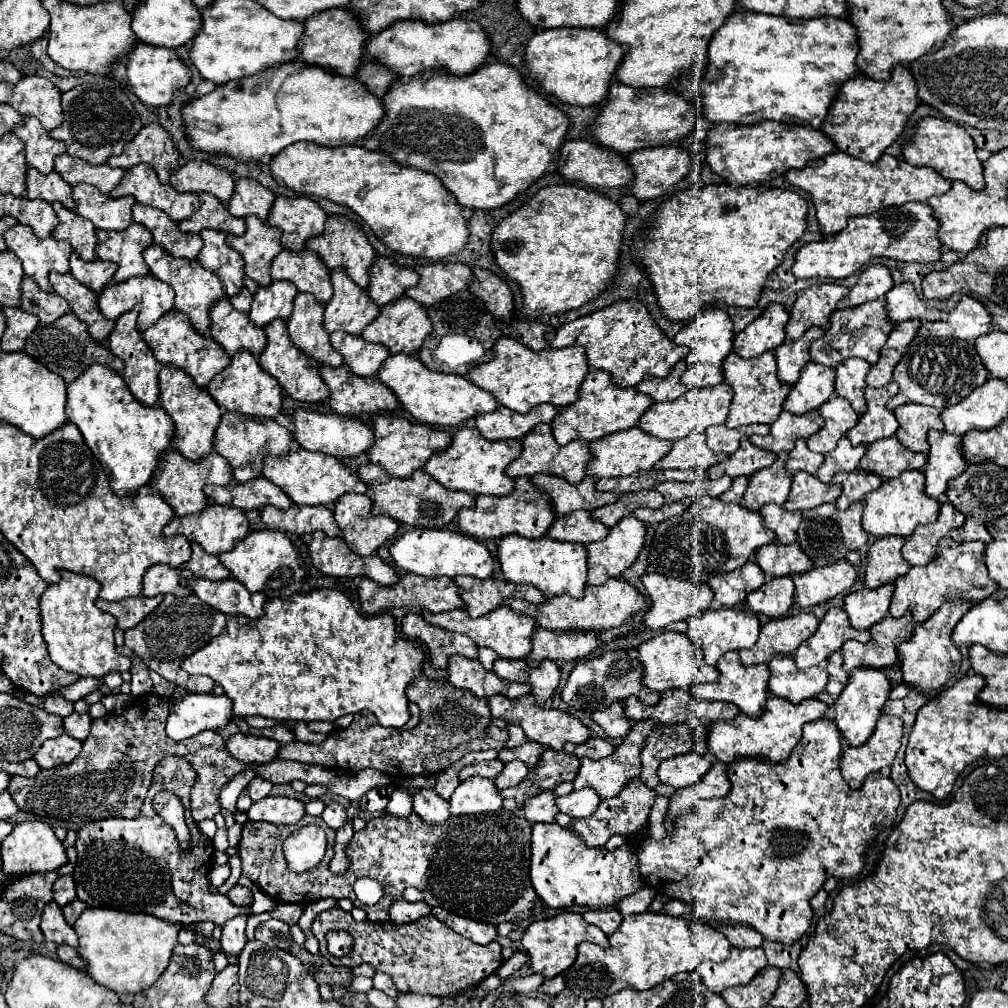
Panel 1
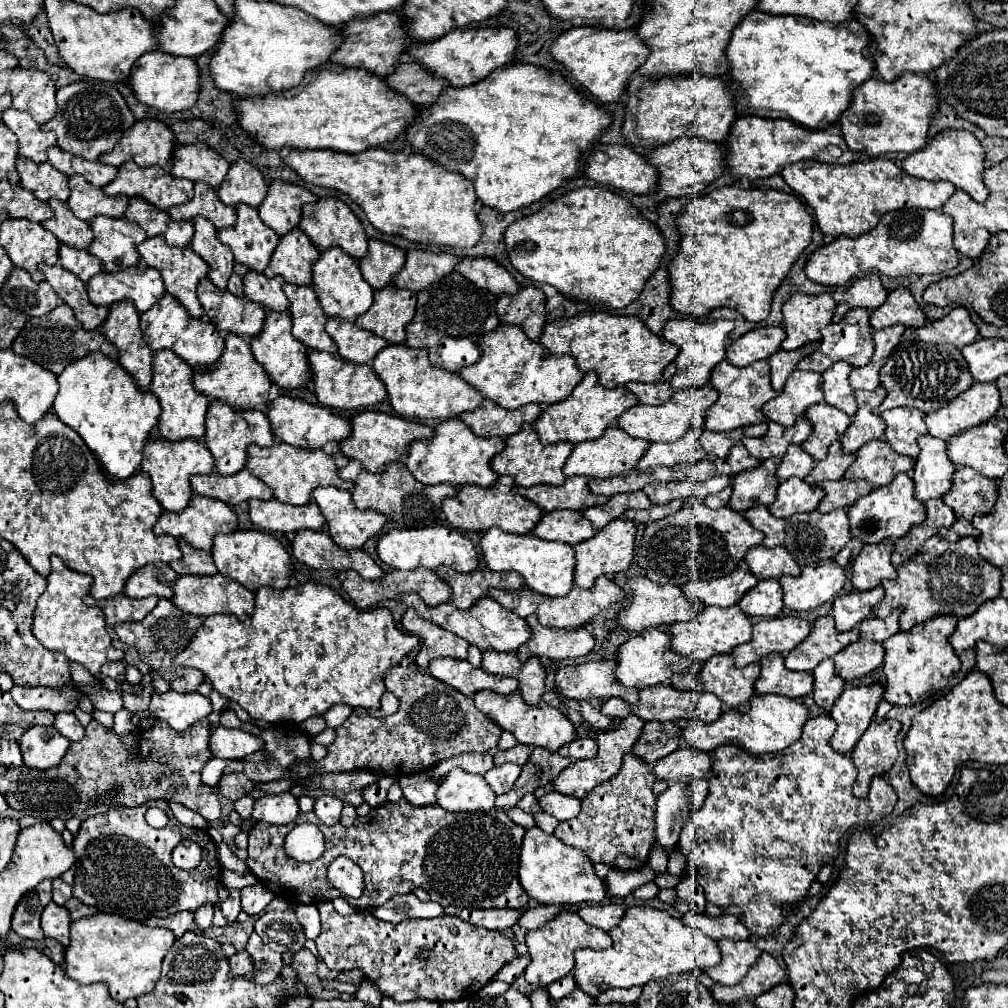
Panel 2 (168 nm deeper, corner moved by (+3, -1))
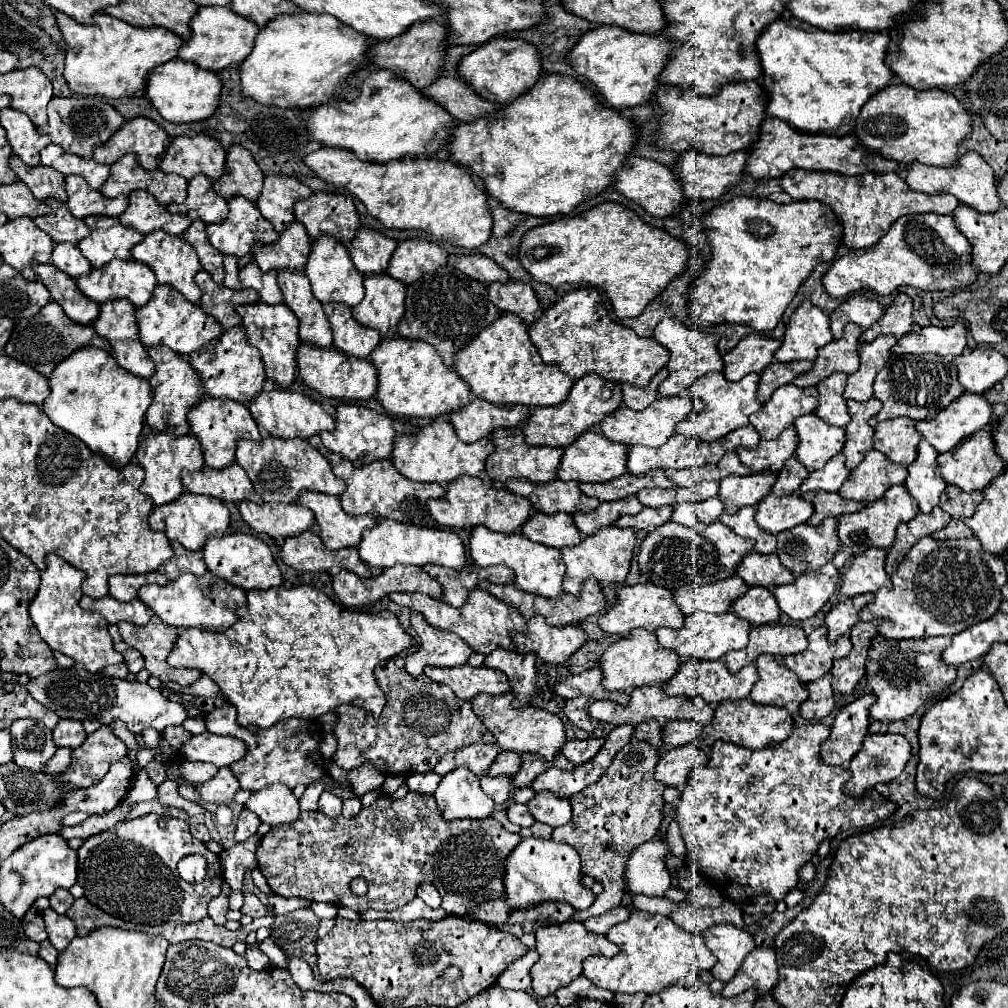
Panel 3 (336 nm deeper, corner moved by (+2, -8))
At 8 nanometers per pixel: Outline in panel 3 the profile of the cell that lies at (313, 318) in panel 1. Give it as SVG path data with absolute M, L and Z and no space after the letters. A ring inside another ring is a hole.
M278 272L278 284L284 294L284 304L300 320L300 340L318 348L332 348L332 328L322 310L322 304L314 298L306 274Z

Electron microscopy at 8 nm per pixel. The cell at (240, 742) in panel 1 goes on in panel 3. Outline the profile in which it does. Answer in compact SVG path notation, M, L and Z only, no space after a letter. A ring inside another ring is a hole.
M204 732L204 734L192 736L188 744L182 746L182 756L192 762L210 762L222 768L246 756L246 744L230 736L216 736L216 734Z

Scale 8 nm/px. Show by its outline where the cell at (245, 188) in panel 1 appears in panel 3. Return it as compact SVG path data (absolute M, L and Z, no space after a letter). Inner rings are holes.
M238 146L228 152L226 170L222 178L214 182L214 190L226 200L244 196L246 200L256 202L258 194L262 192L262 184L264 184L262 170L258 168L250 152Z

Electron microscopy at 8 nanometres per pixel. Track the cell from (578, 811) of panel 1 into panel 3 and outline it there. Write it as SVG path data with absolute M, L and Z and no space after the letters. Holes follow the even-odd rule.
M540 792L528 802L530 814L552 828L562 826L572 820L572 806L568 800L562 800L550 792Z

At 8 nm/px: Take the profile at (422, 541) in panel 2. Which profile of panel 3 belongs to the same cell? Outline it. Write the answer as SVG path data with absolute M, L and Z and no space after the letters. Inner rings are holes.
M382 518L374 530L370 528L364 532L364 538L358 546L358 554L368 566L376 566L376 568L390 568L394 564L412 564L422 568L426 564L438 564L460 572L466 566L466 550L454 530L410 526L386 518Z

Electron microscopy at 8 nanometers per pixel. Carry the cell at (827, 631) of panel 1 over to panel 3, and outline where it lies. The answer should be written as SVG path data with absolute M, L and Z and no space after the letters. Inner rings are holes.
M826 626L816 628L808 636L808 648L802 654L792 654L784 658L784 666L790 668L804 684L828 674L832 668L834 652L826 634L828 634Z

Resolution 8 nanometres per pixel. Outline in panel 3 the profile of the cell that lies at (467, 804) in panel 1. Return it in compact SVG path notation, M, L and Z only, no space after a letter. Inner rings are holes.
M468 768L448 772L440 780L434 798L446 820L488 818L494 810L494 800L480 788L480 778Z

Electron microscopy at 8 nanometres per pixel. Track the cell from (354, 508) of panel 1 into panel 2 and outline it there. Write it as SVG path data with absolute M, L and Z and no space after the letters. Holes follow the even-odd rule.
M317 487L313 489L313 503L319 505L325 521L327 521L327 533L331 539L343 547L343 549L359 549L365 541L377 537L385 525L385 515L377 511L357 511L357 507L351 501L349 491L341 491L337 487Z

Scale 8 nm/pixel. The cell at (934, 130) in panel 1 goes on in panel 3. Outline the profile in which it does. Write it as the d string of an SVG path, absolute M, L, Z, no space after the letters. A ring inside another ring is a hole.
M968 150L966 154L962 154L958 158L958 164L948 166L948 168L938 168L938 166L926 166L926 164L920 164L920 162L912 162L910 168L908 168L906 184L912 190L926 192L926 194L940 194L940 192L954 194L962 204L966 204L966 206L970 206L978 212L996 212L998 208L1004 206L1000 202L998 194L996 194L996 178L994 178L992 168L974 150Z

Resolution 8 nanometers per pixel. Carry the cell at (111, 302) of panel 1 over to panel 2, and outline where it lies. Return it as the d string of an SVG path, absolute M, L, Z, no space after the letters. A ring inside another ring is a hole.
M145 263L115 273L101 271L91 277L85 287L93 305L109 307L113 301L131 299L139 313L147 311L165 295L161 273Z

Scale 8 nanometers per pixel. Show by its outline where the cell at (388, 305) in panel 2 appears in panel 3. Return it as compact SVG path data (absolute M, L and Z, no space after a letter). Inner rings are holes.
M388 274L364 278L366 296L362 304L352 308L354 320L366 328L374 328L382 338L394 338L398 334L398 322L404 316L406 286Z

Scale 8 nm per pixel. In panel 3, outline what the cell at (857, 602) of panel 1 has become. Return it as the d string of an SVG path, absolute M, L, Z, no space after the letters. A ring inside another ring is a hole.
M860 594L854 598L846 598L832 606L832 610L826 616L826 626L828 626L828 640L834 642L840 636L846 636L854 624L860 620L858 614L860 610L874 600L874 594Z

